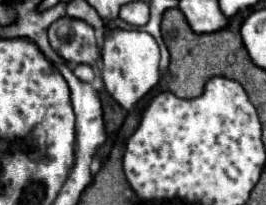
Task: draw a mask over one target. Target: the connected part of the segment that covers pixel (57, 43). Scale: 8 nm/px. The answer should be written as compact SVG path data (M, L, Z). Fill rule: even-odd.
M61 17L49 27L51 47L65 59L73 63L97 65L101 61L101 51L91 25L79 19Z

